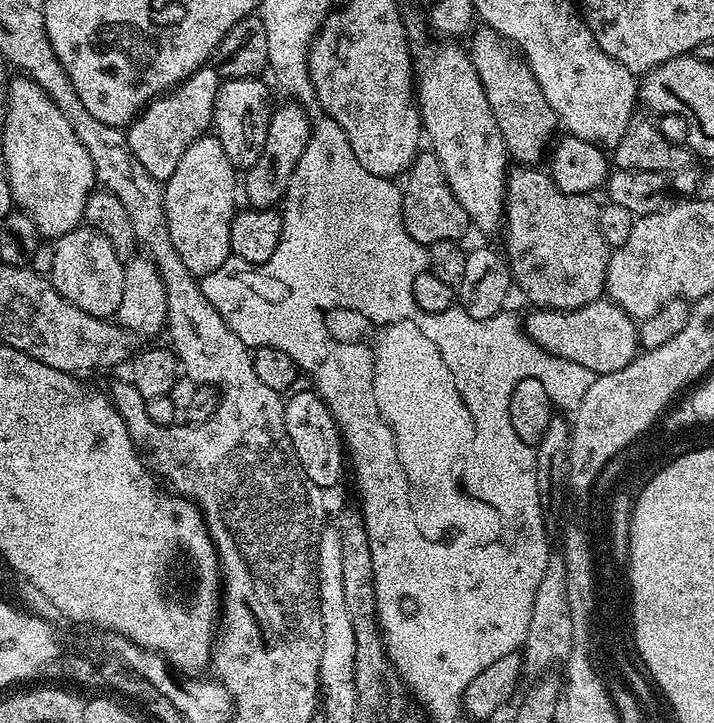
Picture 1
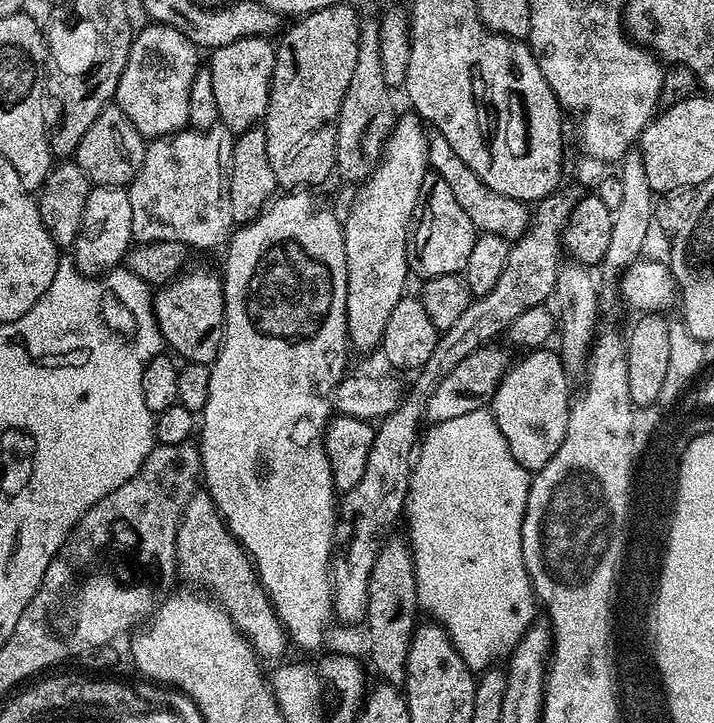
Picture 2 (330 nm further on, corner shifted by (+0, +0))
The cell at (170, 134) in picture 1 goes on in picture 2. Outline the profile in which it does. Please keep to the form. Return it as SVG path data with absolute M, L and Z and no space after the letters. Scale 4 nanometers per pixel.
M146 23L144 29L137 31L132 38L128 51L128 61L122 70L122 78L116 87L115 107L126 114L126 118L138 130L138 134L149 141L158 140L161 136L173 136L175 132L183 132L189 127L190 86L194 86L194 74L202 67L201 53L186 34L166 24Z

